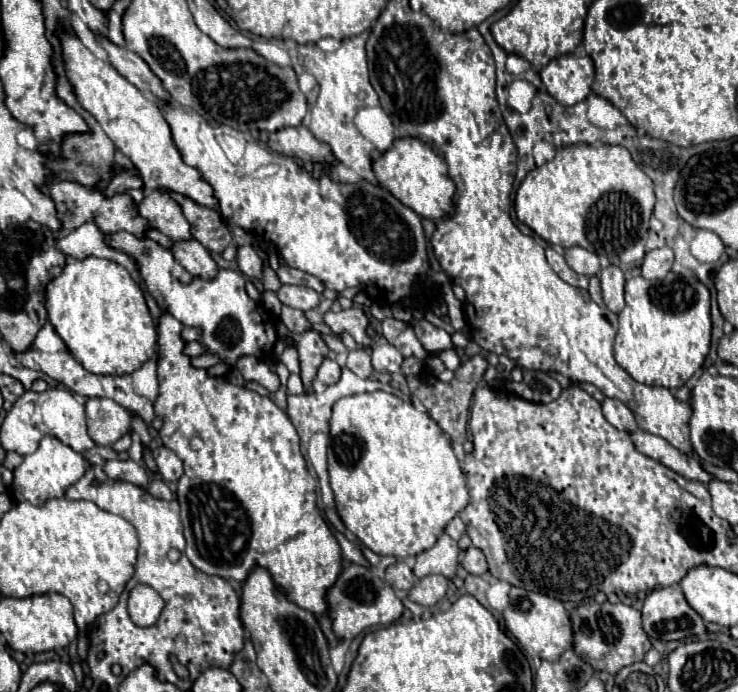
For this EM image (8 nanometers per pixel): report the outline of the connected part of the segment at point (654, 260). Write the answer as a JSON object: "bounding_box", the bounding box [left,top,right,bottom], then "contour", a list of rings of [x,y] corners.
{"bounding_box":[641,246,675,280],"contour":[[[669,246],[659,248],[659,250],[651,250],[645,254],[645,260],[641,264],[641,276],[647,280],[661,280],[663,276],[669,274],[673,260],[675,260],[675,256]]]}

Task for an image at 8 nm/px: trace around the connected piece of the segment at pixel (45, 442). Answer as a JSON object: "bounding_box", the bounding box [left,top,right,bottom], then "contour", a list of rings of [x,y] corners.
{"bounding_box":[11,436,91,506],"contour":[[[45,436],[37,448],[37,452],[23,458],[23,464],[13,470],[13,484],[11,484],[11,496],[13,500],[21,502],[27,500],[33,506],[43,506],[51,498],[63,498],[65,490],[75,484],[83,472],[91,468],[87,458],[73,448],[65,446],[61,440],[55,440],[53,436]]]}

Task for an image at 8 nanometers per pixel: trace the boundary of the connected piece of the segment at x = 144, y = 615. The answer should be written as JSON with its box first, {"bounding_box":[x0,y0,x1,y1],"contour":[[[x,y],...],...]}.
{"bounding_box":[129,584,163,626],"contour":[[[137,584],[129,592],[129,616],[137,626],[151,626],[163,612],[163,598],[147,584]]]}

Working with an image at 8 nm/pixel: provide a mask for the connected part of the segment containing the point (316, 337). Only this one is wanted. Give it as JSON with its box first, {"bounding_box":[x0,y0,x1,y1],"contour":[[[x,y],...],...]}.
{"bounding_box":[295,328,329,388],"contour":[[[313,328],[299,334],[295,344],[297,344],[297,352],[299,352],[299,362],[301,362],[301,378],[303,378],[303,384],[309,388],[311,380],[315,378],[317,368],[321,366],[323,358],[327,358],[329,348],[323,342],[321,334]]]}

